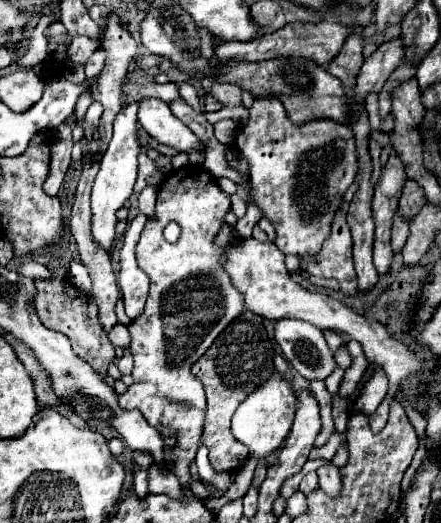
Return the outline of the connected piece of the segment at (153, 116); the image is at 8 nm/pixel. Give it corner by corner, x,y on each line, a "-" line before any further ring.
142,99
138,121
152,139
176,151
190,153
194,149
204,147
200,137
192,133
160,99

